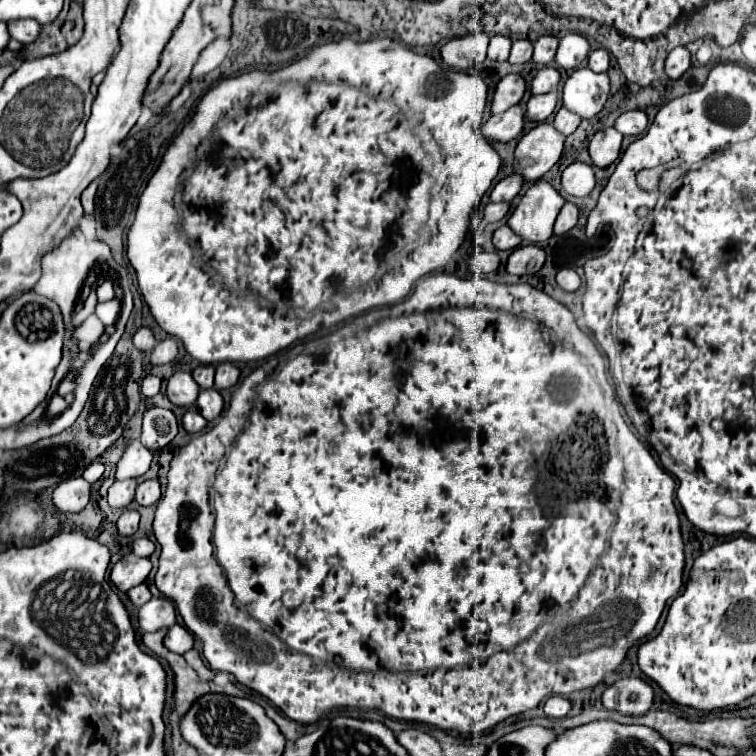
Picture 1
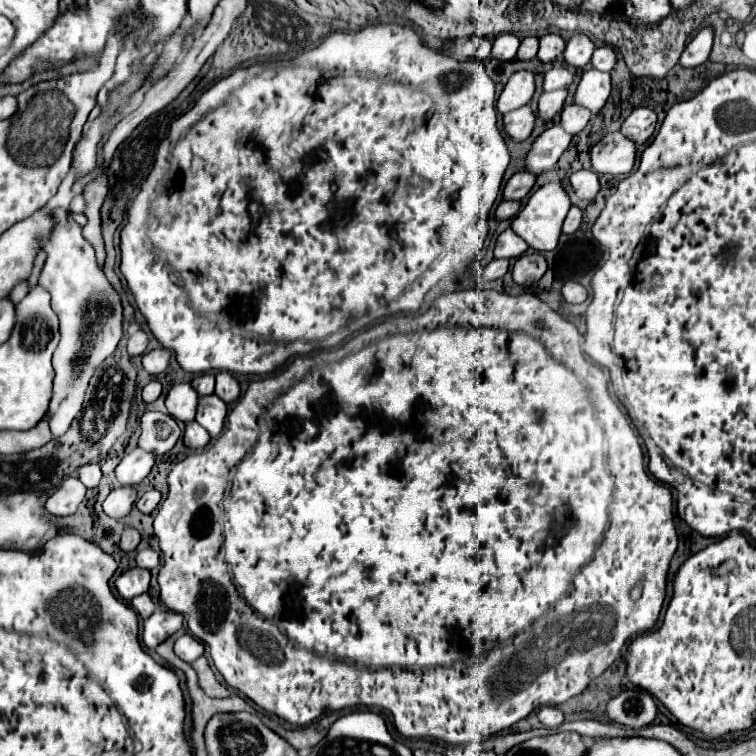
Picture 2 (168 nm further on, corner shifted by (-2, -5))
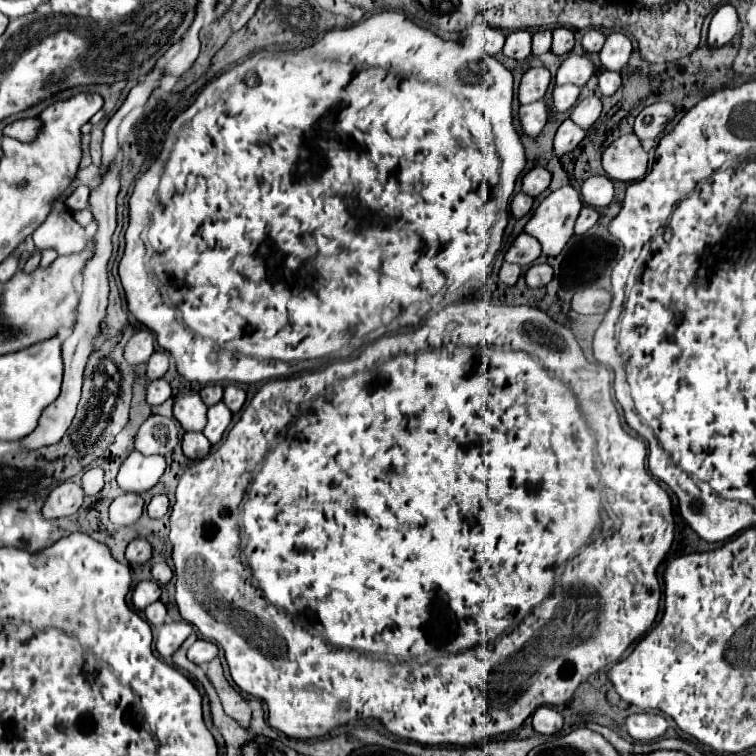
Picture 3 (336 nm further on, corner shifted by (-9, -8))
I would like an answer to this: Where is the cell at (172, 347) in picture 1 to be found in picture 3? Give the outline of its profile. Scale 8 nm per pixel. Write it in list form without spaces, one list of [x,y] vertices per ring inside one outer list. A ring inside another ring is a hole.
[[[155,352],[147,362],[147,378],[149,380],[163,378],[167,368],[169,368],[169,356],[165,352]]]

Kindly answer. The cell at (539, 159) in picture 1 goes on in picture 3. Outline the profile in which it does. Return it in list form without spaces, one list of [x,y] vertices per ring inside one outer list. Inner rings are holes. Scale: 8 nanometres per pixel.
[[[567,118],[565,122],[561,122],[557,134],[555,134],[555,154],[567,154],[571,152],[581,140],[585,138],[585,130],[579,128],[571,118]]]

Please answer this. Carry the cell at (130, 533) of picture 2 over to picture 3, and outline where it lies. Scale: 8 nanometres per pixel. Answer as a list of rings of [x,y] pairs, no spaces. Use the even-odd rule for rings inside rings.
[[[135,538],[133,542],[129,542],[125,558],[131,564],[147,564],[153,558],[153,546],[143,538]]]

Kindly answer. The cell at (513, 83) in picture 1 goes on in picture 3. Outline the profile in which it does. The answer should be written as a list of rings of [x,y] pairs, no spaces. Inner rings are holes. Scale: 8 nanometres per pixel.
[[[529,68],[519,84],[519,102],[521,104],[531,104],[537,102],[545,96],[547,88],[551,82],[551,74],[547,68]]]

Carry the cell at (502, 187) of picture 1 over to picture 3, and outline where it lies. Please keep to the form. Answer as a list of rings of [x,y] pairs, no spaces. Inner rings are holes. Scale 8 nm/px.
[[[535,166],[533,170],[529,170],[523,176],[523,192],[529,196],[539,196],[541,192],[545,192],[549,188],[551,182],[551,172],[543,166]]]

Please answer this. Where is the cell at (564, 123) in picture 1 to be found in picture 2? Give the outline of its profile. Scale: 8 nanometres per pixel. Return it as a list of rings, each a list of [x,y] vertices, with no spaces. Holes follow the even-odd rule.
[[[568,105],[562,109],[562,117],[560,117],[560,125],[570,133],[576,135],[580,133],[590,121],[590,113],[584,107],[578,105]]]

